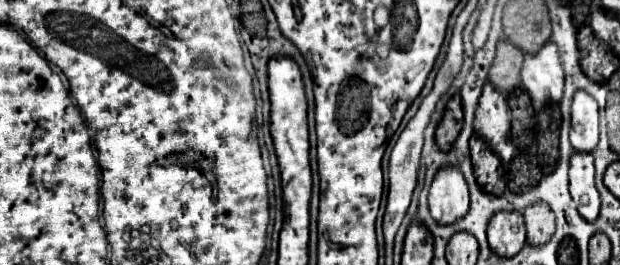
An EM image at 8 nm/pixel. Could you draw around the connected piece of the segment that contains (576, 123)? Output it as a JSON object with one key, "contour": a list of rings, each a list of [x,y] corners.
{"contour":[[[578,90],[572,100],[570,142],[580,152],[590,152],[598,144],[598,104],[586,90]]]}

